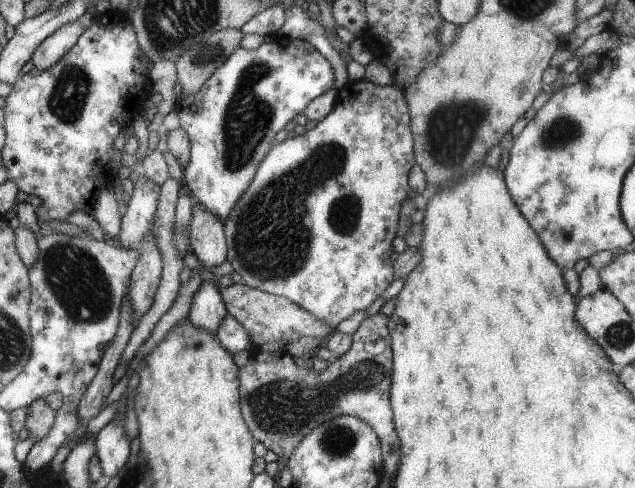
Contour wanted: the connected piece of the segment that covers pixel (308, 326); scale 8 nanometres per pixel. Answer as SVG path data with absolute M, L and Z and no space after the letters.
M232 284L220 289L220 295L226 312L242 325L253 351L259 349L263 343L274 341L295 342L305 337L326 340L334 331L282 296L273 296L244 284Z

